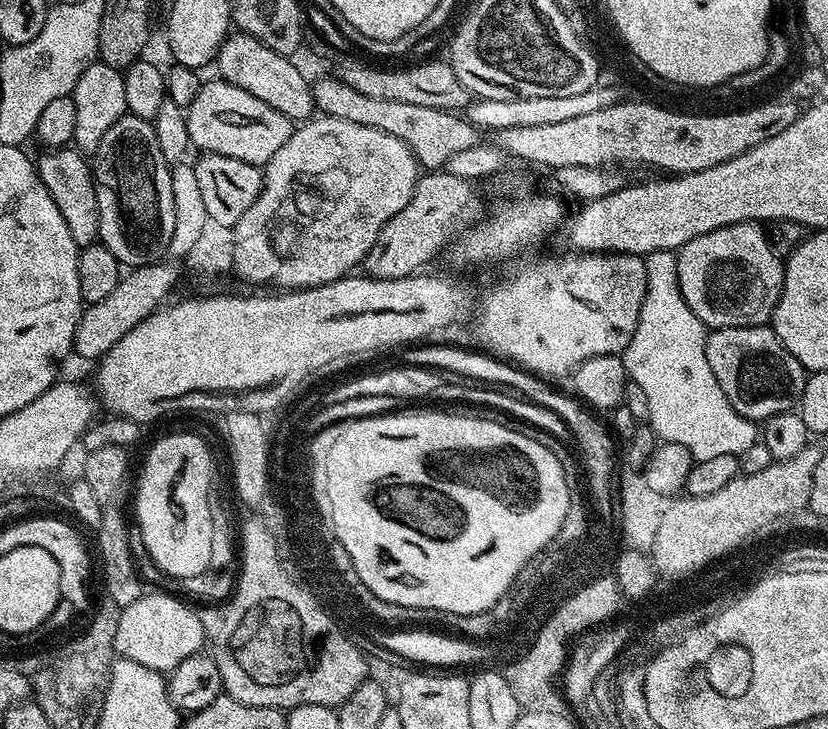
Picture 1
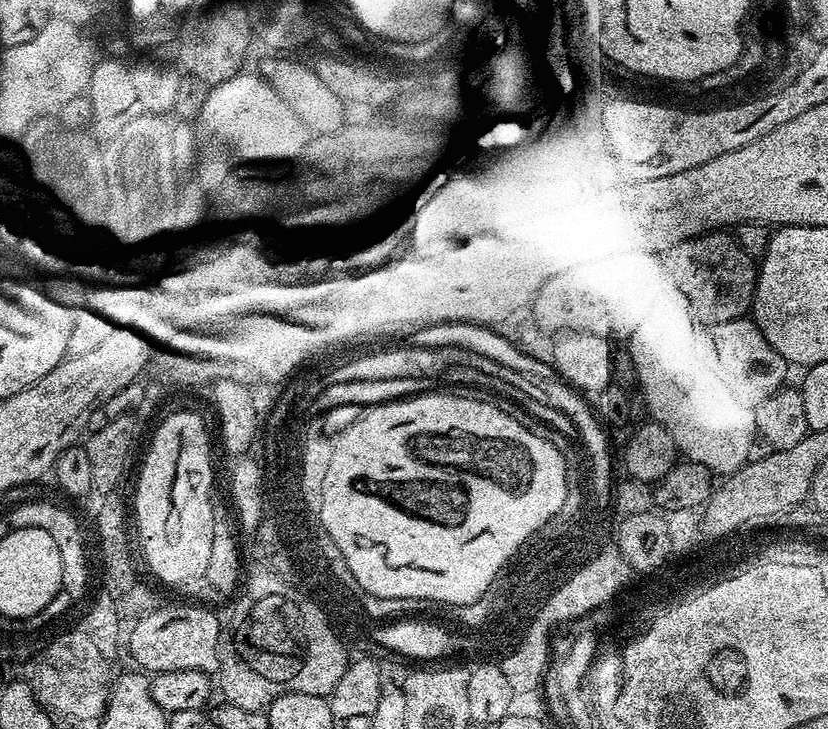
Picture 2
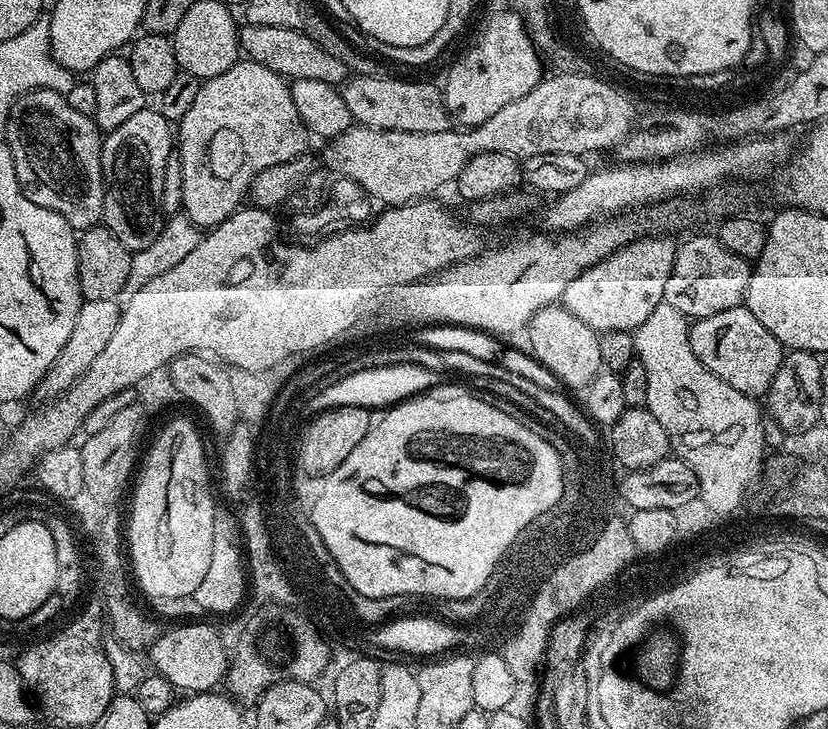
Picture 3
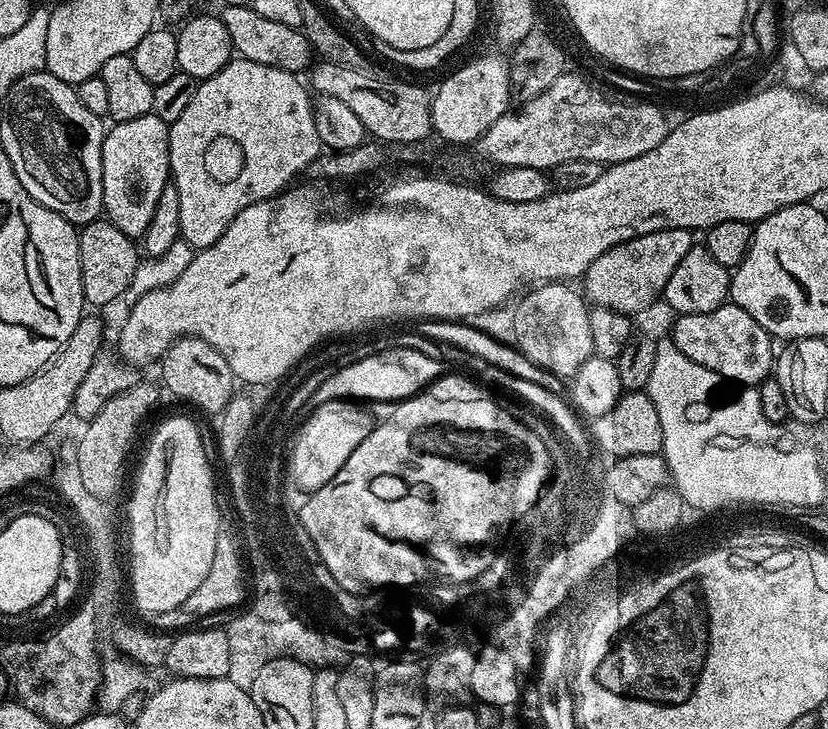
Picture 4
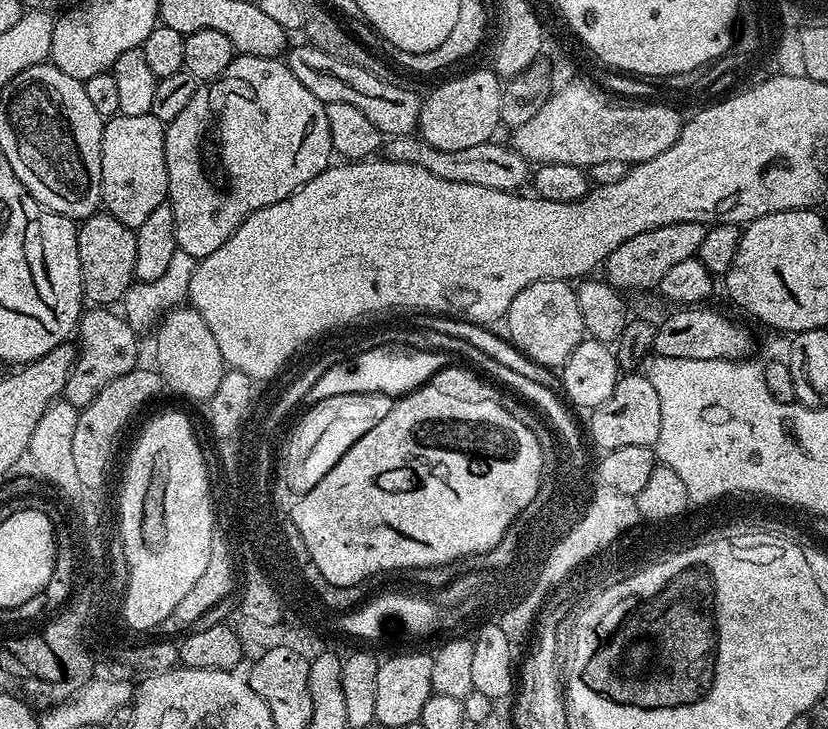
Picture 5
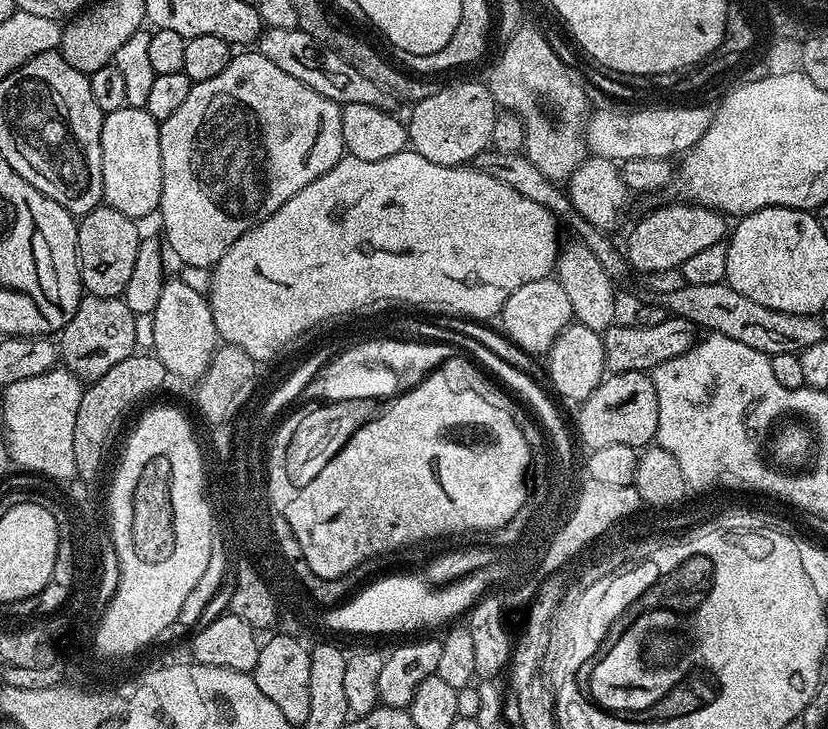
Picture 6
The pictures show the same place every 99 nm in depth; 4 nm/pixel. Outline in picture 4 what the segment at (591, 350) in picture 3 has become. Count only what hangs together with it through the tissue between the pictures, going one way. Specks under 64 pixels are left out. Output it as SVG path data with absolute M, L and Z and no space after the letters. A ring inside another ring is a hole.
M544 282L539 286L533 287L533 292L525 291L519 297L520 305L516 308L516 313L512 316L512 332L516 335L514 340L515 347L530 360L554 375L563 378L571 378L594 353L594 338L590 338L590 318L588 317L589 305L585 297L579 291L572 289L573 285L568 282Z

